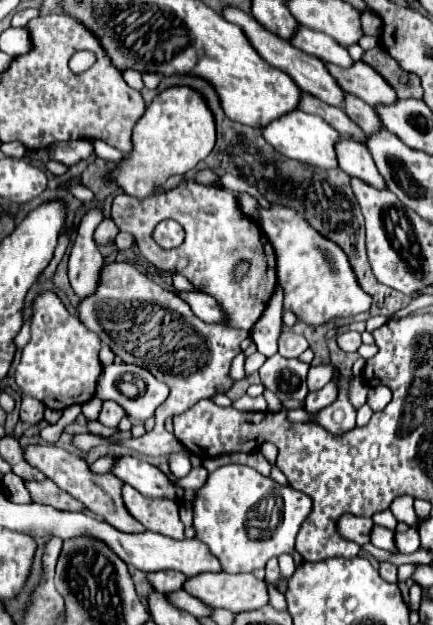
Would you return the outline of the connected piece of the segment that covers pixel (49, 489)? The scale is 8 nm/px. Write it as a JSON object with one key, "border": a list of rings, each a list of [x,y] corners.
{"border":[[[42,480],[42,482],[26,482],[26,488],[32,496],[32,502],[38,504],[48,504],[58,510],[86,510],[86,506],[66,492],[62,492],[52,480]]]}

